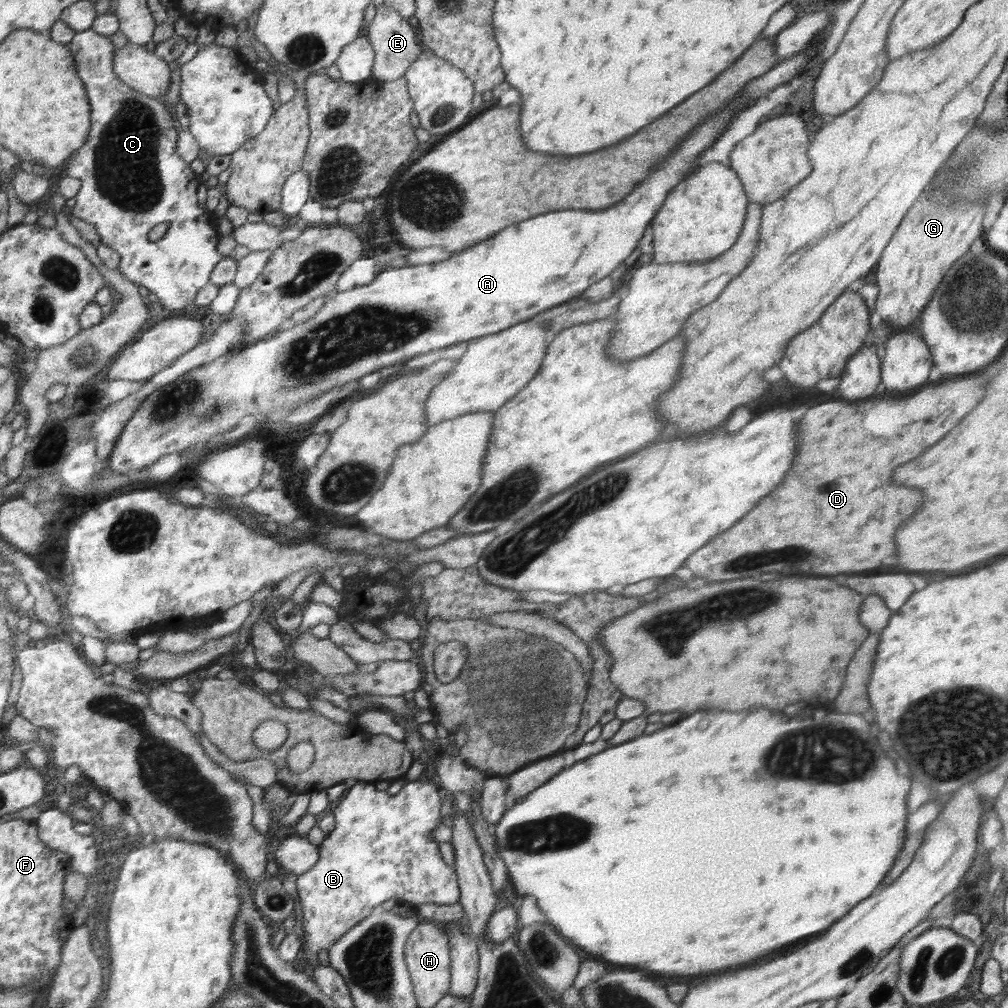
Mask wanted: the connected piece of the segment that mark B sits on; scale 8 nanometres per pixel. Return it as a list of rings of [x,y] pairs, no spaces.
[[[417,780],[404,781],[398,794],[389,795],[378,791],[373,782],[356,781],[339,801],[332,806],[335,827],[319,845],[319,858],[314,866],[298,876],[296,882],[299,902],[302,903],[302,930],[304,962],[320,950],[329,950],[346,932],[360,921],[380,909],[382,902],[396,898],[399,904],[408,902],[420,907],[424,904],[455,904],[462,891],[458,874],[453,866],[448,866],[440,853],[440,842],[430,842],[426,838],[428,830],[440,824],[438,816],[438,786]]]

